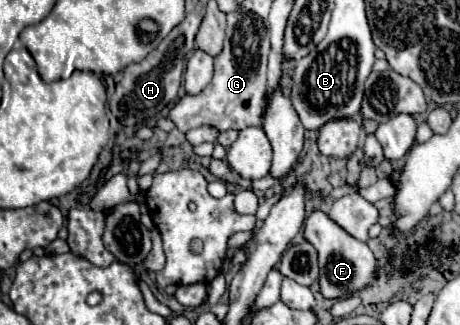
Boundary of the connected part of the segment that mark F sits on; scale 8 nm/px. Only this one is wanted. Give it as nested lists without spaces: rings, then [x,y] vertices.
[[[316,209],[308,215],[304,225],[304,239],[312,243],[318,251],[318,263],[320,263],[320,291],[328,299],[342,299],[352,295],[354,291],[364,289],[374,281],[376,275],[376,259],[366,243],[358,243],[352,235],[346,235],[346,231],[334,223],[324,211]]]

